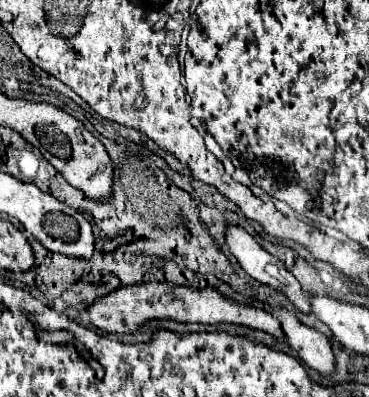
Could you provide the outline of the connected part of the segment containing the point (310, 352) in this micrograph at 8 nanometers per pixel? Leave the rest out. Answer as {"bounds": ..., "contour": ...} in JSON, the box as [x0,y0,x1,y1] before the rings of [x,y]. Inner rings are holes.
{"bounds":[274,307,334,375],"contour":[[[284,307],[274,309],[274,315],[282,325],[286,343],[298,353],[298,357],[320,375],[330,375],[334,371],[334,355],[326,335],[318,333],[312,327],[306,327],[296,319],[294,313]]]}

